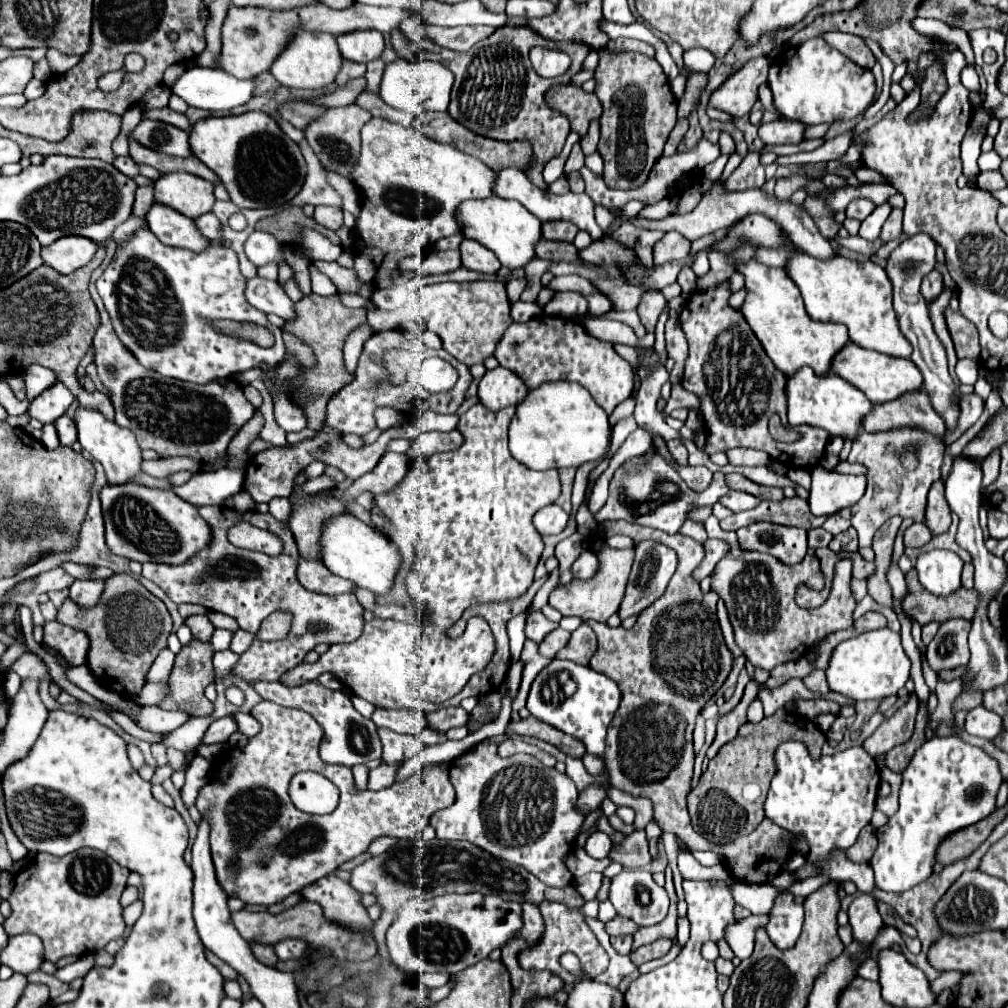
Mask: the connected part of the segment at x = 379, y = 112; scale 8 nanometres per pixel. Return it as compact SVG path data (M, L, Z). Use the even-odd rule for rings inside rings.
M362 91L356 99L356 105L360 105L362 109L366 109L372 117L380 117L380 119L386 119L386 121L394 121L394 123L400 123L400 125L412 125L412 117L408 119L408 115L400 109L394 109L394 107L388 107L380 97L378 93L368 93L368 91Z

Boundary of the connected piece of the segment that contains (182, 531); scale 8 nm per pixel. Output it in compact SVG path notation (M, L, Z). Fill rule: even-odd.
M138 483L130 485L108 485L100 491L104 523L106 523L106 545L114 555L140 561L140 563L166 563L166 565L180 565L194 557L200 549L208 547L212 541L210 525L198 515L198 507L180 499L174 491L164 489L150 489Z

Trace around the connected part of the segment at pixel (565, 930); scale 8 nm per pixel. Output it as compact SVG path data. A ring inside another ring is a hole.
M542 901L540 903L540 913L544 917L544 935L540 937L540 941L528 949L522 949L520 955L518 955L518 961L520 961L520 967L522 969L532 969L532 971L550 971L550 973L556 973L564 983L572 983L574 981L574 975L570 975L566 969L560 967L558 959L562 953L566 951L572 951L578 959L580 959L580 965L584 967L584 971L594 977L598 973L602 973L606 967L608 967L608 955L606 951L598 945L594 933L588 929L588 925L584 923L584 915L582 911L568 911L564 905L560 903L552 903L552 901Z

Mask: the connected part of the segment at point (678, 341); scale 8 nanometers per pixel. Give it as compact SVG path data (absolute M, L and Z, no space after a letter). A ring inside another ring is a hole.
M678 319L666 321L666 351L668 358L674 360L675 369L670 372L672 385L679 384L684 374L685 361L688 357L688 343L680 329Z

